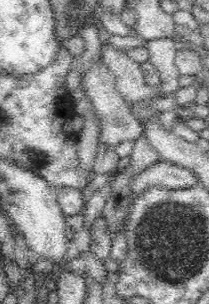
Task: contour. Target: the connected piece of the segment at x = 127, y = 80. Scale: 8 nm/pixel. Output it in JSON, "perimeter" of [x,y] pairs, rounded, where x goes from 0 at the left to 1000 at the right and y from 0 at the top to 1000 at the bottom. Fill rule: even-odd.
{"perimeter":[[[522,118],[493,125],[483,151],[474,151],[474,191],[531,224],[531,237],[550,243],[560,257],[560,296],[579,303],[579,316],[598,329],[656,329],[656,322],[732,322],[751,329],[761,309],[732,303],[703,270],[694,270],[694,250],[665,224],[656,204],[627,197],[627,184],[608,171],[579,171],[560,164],[531,138],[522,138]]]}

